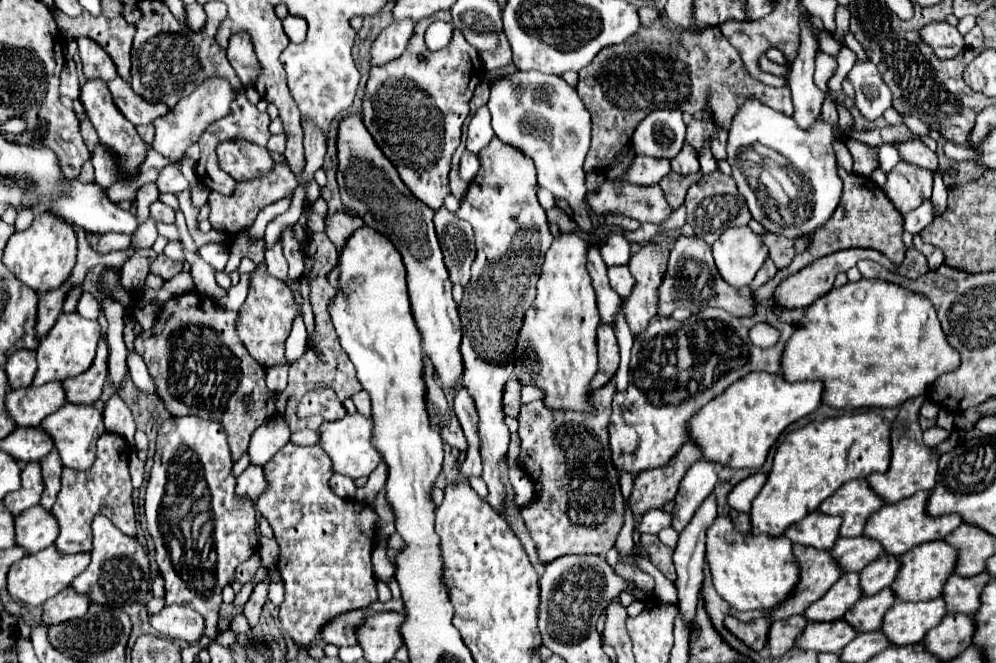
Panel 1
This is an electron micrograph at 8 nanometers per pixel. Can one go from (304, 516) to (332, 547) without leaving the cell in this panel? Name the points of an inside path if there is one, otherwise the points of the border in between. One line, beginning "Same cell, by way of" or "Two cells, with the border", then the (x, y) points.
Same cell, by way of (316, 536)

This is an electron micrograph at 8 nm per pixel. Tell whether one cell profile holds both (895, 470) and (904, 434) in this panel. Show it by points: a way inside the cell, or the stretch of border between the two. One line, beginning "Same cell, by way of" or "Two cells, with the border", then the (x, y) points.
Same cell, by way of (897, 452)

